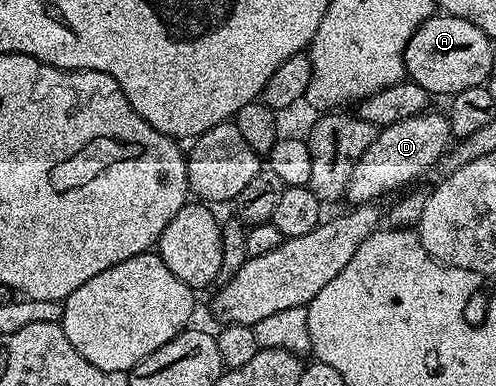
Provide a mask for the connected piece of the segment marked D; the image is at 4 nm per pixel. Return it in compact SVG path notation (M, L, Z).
M445 112L417 113L391 125L381 126L372 147L368 147L364 155L360 155L360 163L356 163L352 171L345 200L354 205L374 203L379 200L377 197L386 197L397 189L405 190L413 186L417 177L424 176L429 169L433 170L437 166L442 154L447 152L451 145L450 119Z

